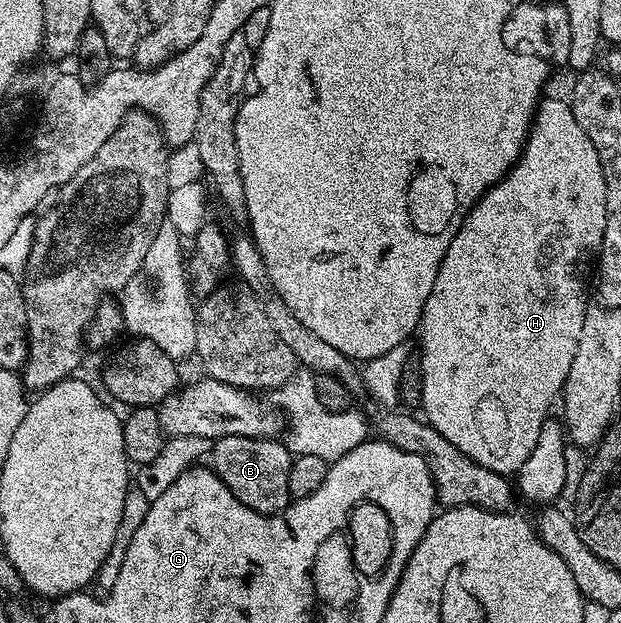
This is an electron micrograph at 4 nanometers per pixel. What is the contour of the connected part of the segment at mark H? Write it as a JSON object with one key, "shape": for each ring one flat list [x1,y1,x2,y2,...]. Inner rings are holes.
{"shape":[[543,98,534,113,530,135,526,138,522,155,514,162,514,168,495,187,488,188,482,194,473,209,464,217,456,237,452,237,452,245,448,245,448,253,444,253,444,261,436,273,436,285,432,285,432,293,428,293,428,301,424,305,424,313,416,332,417,338,422,338,421,414,425,422,434,427,436,433,440,433,440,437,452,441,452,445,456,445,460,453,484,465,484,469,492,469,507,477,513,476,524,465,524,461,528,461,532,449,536,449,540,429,551,414,550,406,553,403,555,406,556,400,561,396,562,386,566,384,568,377,568,369,572,369,572,357,576,357,576,345,580,345,580,329,584,329,584,317,588,306,586,274,589,271,591,274,592,264,604,241,605,220,604,169,600,169,596,145,592,145,592,141,588,141,588,133,580,129,580,121,576,121,565,98]]}

